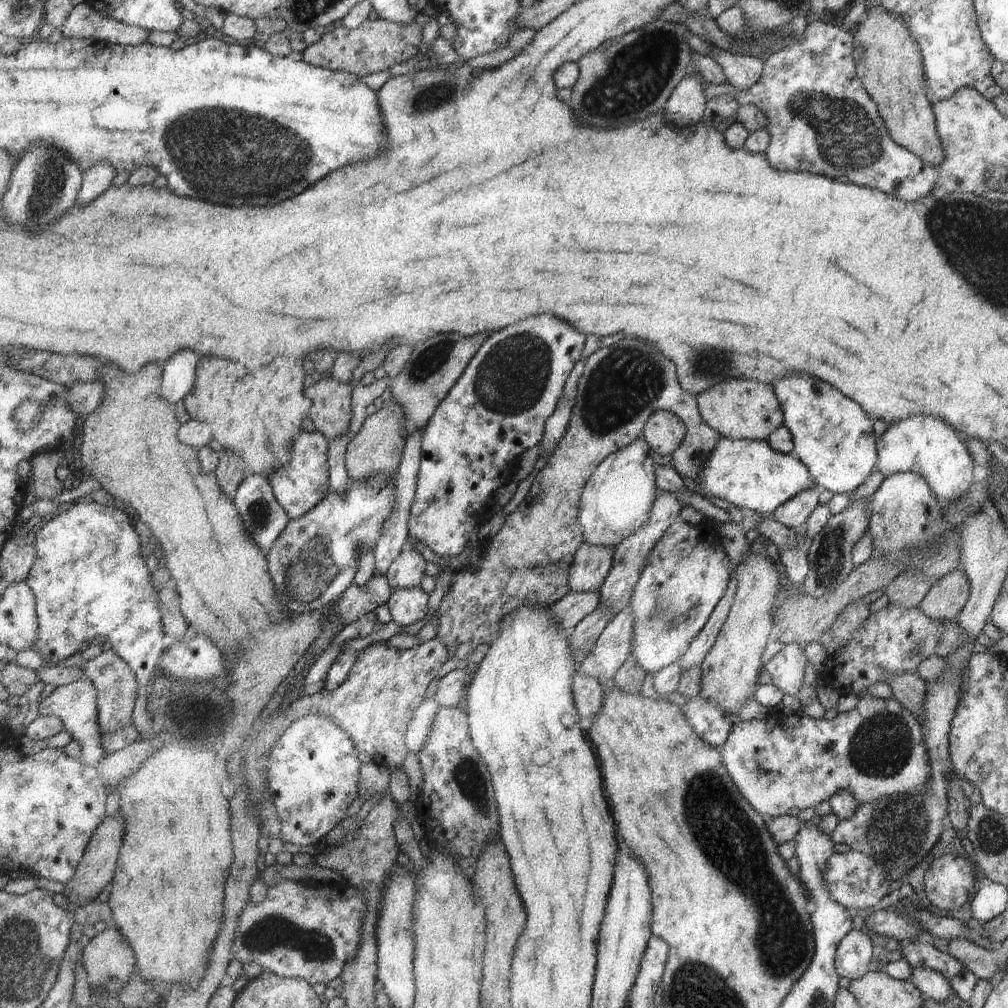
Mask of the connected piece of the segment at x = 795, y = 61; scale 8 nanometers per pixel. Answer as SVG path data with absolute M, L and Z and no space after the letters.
M818 20L807 24L801 37L793 38L795 44L769 55L762 62L759 79L748 90L737 91L729 83L710 85L704 90L704 97L729 93L736 96L739 105L756 106L765 115L767 122L763 129L769 135L769 142L763 154L775 170L823 174L843 184L880 190L903 202L927 196L935 186L938 170L889 138L875 103L857 78L852 59L852 33Z

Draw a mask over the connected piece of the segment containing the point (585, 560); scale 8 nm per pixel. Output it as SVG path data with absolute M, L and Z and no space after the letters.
M583 544L569 570L570 590L576 593L599 592L610 576L613 565L613 549Z

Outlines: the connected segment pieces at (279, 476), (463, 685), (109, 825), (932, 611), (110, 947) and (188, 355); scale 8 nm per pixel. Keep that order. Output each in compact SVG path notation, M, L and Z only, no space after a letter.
M317 430L305 432L294 440L293 457L289 464L276 470L267 479L273 487L280 505L291 519L298 519L314 509L330 492L330 464L328 462L329 439Z
M455 669L445 675L435 693L441 707L457 707L466 698L473 679L464 669Z
M117 810L99 825L97 832L91 839L86 856L82 858L82 864L78 868L77 876L73 881L69 881L64 886L62 894L68 899L64 906L67 914L72 915L75 908L87 906L90 902L96 902L97 896L112 882L117 870L120 850L126 834L126 819L122 816L122 811Z
M953 569L951 572L944 574L930 584L927 594L925 594L917 606L919 612L922 612L932 621L949 621L959 614L959 611L966 603L966 600L968 599L968 588L969 583L964 572Z
M107 926L106 930L93 937L90 943L84 948L84 955L81 960L84 969L88 974L89 982L88 995L107 994L107 996L119 996L123 988L129 984L129 978L133 976L131 971L135 969L137 962L136 954L125 938L125 935L116 926Z
M181 350L175 358L169 358L163 371L163 396L173 405L189 396L197 382L199 356L193 350Z

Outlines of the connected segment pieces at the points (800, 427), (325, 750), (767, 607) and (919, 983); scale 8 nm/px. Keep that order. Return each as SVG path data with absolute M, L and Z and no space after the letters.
M807 374L777 378L772 389L781 407L782 425L790 434L792 454L803 463L813 484L833 494L851 493L876 466L871 418L851 399Z
M307 715L287 728L269 756L268 770L271 800L282 820L283 842L317 846L348 817L349 806L359 796L359 752L346 730L327 716Z
M749 553L739 565L733 565L737 581L733 604L727 618L717 633L715 642L700 662L700 691L702 699L711 699L721 706L727 715L737 720L742 704L753 698L752 691L762 670L761 653L772 633L772 608L779 587L778 574L765 558Z
M911 967L909 982L920 992L925 999L943 1002L950 999L954 993L949 987L946 978L934 970L923 967Z

